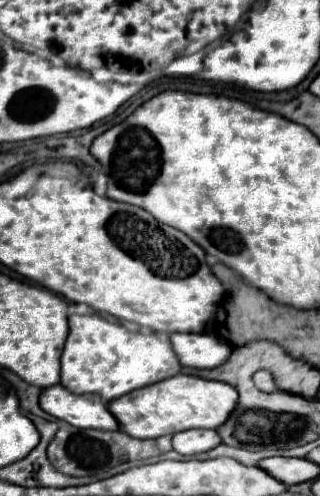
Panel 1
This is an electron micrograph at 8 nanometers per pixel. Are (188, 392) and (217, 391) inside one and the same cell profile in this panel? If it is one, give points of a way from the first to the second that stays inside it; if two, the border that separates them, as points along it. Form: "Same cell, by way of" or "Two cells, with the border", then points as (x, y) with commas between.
Same cell, by way of (203, 393)

